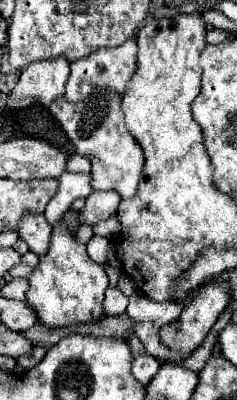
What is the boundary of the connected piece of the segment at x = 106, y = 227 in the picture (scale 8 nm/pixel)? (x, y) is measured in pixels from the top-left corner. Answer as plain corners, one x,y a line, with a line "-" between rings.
113,215
113,217
105,219
105,221
99,221
99,225
93,225
93,231
95,231
95,235
107,237
107,239
117,237
121,233
121,225
119,225
117,215

